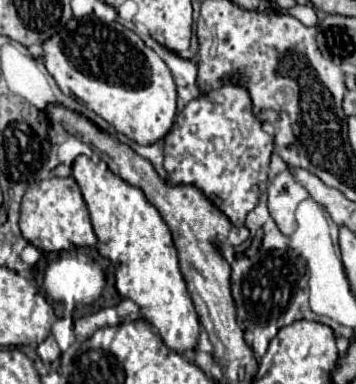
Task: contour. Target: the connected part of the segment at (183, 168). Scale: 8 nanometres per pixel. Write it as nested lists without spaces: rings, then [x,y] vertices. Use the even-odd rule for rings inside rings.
[[[226,83],[208,95],[200,95],[190,101],[178,115],[172,131],[164,139],[164,169],[172,185],[198,187],[228,219],[234,227],[242,227],[246,215],[256,207],[260,197],[260,183],[264,183],[270,155],[274,151],[272,137],[264,133],[262,123],[252,113],[252,101],[246,89]]]

